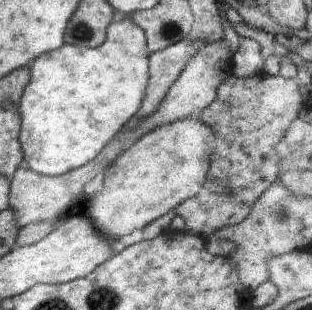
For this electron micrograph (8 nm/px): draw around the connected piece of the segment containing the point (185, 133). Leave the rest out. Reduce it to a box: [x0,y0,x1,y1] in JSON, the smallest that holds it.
[85,115,214,240]

